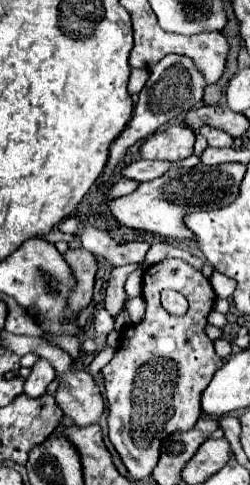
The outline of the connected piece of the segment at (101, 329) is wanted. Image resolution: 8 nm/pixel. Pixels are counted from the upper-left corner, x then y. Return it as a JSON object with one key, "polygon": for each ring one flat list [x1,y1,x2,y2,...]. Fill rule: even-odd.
{"polygon":[[99,309,95,315,95,331,97,335,109,335,115,331,115,319,107,309]]}

